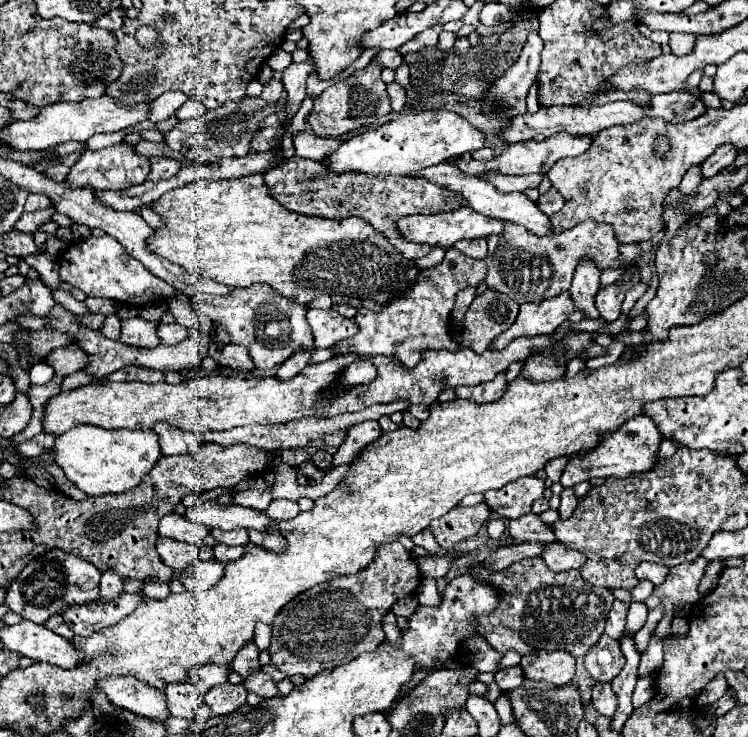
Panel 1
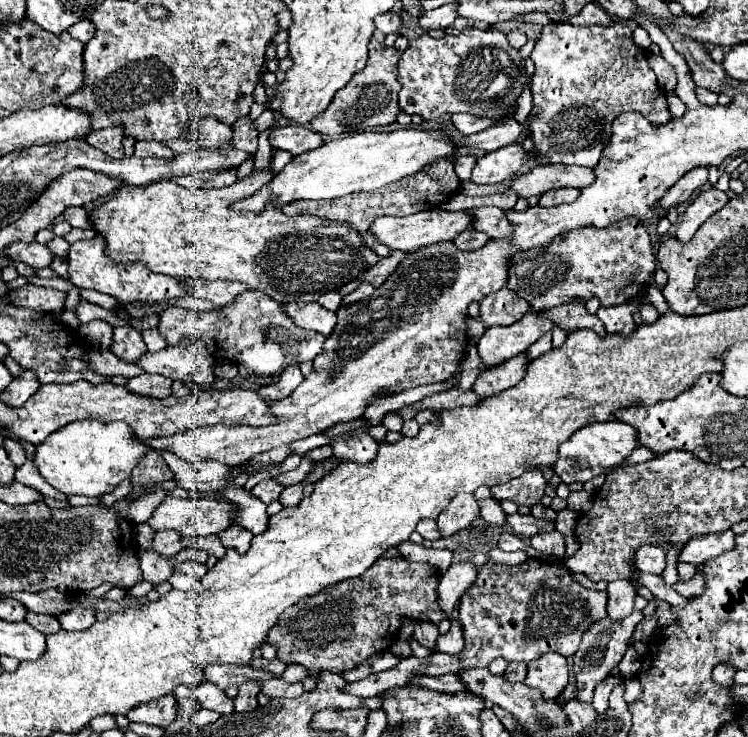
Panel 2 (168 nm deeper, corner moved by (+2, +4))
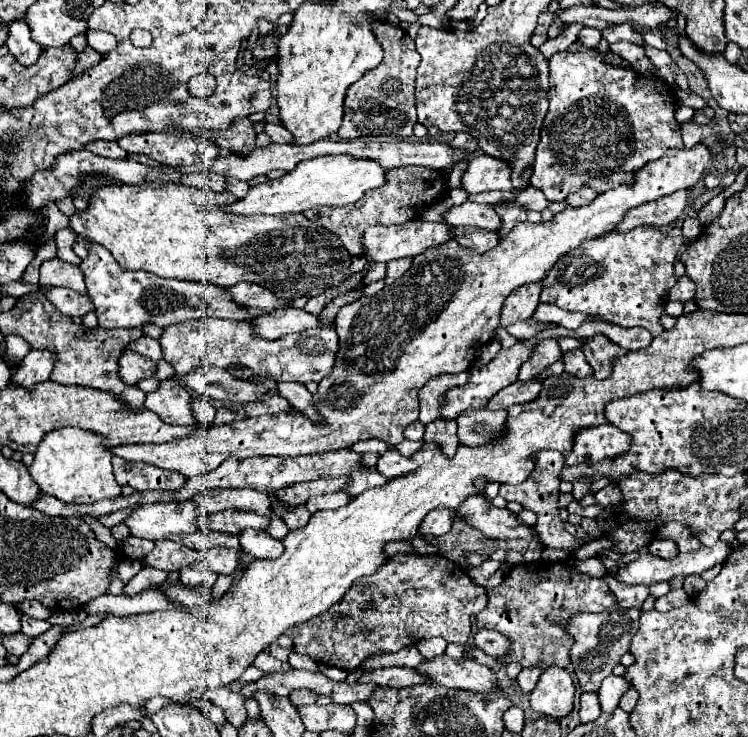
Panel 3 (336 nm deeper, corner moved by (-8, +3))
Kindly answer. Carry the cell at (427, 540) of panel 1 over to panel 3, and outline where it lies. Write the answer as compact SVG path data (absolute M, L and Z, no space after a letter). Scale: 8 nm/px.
M436 508L436 510L432 510L432 512L428 512L428 514L424 516L424 520L420 522L418 532L420 532L422 536L430 534L430 536L440 538L440 536L444 536L444 534L450 532L452 516L454 516L454 514L452 514L448 508Z

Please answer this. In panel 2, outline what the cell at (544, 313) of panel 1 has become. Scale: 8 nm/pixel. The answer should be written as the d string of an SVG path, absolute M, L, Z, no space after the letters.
M530 309L520 321L508 325L508 327L490 327L486 329L486 333L482 335L482 339L478 341L478 353L482 357L482 361L486 363L486 367L494 367L514 355L524 353L536 339L540 339L544 333L548 333L554 327L554 323L548 317L542 317L542 311Z

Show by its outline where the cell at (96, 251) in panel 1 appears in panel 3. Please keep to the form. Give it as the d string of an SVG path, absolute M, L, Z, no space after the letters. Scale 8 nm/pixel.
M88 244L88 258L80 264L88 296L96 306L100 328L142 328L144 324L156 324L168 328L172 324L204 318L222 318L234 322L250 322L254 316L234 302L232 294L216 284L168 280L144 270L122 270L112 254L98 244Z

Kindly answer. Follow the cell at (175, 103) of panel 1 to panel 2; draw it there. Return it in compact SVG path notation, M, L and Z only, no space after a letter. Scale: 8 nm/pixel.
M106 127L100 131L92 131L90 139L86 139L90 145L94 145L96 149L104 151L110 157L124 157L124 147L122 147L122 137L124 131L120 127Z

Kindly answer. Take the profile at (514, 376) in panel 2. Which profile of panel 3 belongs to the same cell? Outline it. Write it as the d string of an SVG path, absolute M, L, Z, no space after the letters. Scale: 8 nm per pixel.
M548 338L548 344L538 344L536 350L530 354L530 358L522 364L518 380L536 380L536 376L550 364L562 358L562 350L558 344L558 338Z

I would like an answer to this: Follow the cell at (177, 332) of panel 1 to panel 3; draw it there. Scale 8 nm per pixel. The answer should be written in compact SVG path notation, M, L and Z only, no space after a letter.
M144 336L144 338L138 338L136 342L130 342L126 346L126 350L132 350L132 352L136 352L140 356L146 356L146 358L150 358L154 362L158 362L162 358L160 342L154 340L154 338L150 338L150 336Z

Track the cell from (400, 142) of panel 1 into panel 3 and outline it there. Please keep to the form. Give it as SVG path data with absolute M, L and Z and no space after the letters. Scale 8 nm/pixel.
M320 156L314 160L300 162L292 172L284 174L278 180L262 182L250 188L250 192L242 200L236 200L234 204L224 206L224 210L228 210L230 214L242 214L242 216L252 216L252 214L284 216L294 212L306 212L318 206L340 208L360 200L366 190L382 186L384 178L386 178L386 170L382 170L372 160L356 160L348 156Z

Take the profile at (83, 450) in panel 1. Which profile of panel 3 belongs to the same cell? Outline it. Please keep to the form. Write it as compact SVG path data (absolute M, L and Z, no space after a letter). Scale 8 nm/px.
M60 428L48 432L34 452L34 462L28 466L32 480L48 496L66 504L84 504L122 494L122 486L112 472L112 452L106 450L100 438L80 428Z

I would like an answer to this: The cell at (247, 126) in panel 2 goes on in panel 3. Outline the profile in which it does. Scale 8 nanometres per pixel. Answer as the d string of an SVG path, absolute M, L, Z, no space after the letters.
M236 118L228 130L220 130L220 132L210 132L208 134L210 140L214 140L220 148L228 148L234 152L242 152L244 148L254 150L254 140L256 134L252 130L252 122L248 118Z

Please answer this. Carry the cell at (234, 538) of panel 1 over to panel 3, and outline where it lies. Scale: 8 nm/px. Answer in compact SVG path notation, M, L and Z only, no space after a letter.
M248 530L248 534L244 534L244 538L238 538L240 546L244 552L252 554L254 558L280 558L284 552L284 544L282 540L272 538L268 532L264 530Z

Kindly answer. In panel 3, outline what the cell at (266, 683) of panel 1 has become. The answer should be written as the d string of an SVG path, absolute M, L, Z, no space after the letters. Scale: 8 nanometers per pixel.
M294 690L290 696L290 702L298 708L298 706L306 706L306 704L314 704L316 700L318 700L318 696L316 694L312 694L312 692L308 692L308 690Z

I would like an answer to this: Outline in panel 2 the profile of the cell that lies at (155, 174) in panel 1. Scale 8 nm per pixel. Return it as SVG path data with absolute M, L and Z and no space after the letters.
M138 141L134 155L136 157L158 157L166 161L174 159L174 151L170 151L164 143L158 143L158 141Z

